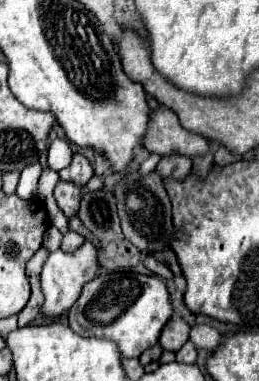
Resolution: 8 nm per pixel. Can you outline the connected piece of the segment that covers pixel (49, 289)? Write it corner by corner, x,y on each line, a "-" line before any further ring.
85,241
73,253
63,253
61,249
53,251
49,255
49,259
45,261
43,271
41,271
41,289
43,289
43,295
45,295
45,303
41,307
41,313
45,317
59,317
61,313
69,311
71,305
79,299
83,285
89,283
97,275
97,269
99,269
97,251
89,241

